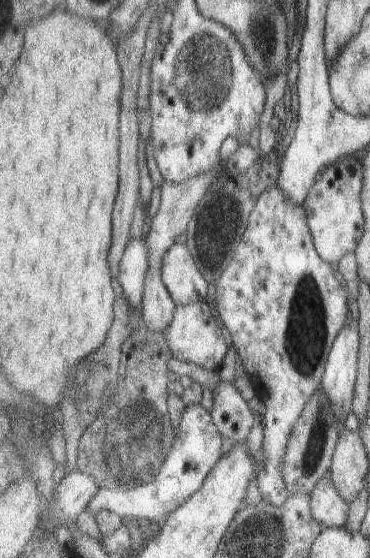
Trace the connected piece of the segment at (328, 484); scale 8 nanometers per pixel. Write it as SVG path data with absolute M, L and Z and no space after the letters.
M333 478L320 481L313 492L314 514L328 528L345 527L351 520L353 504L340 492Z

